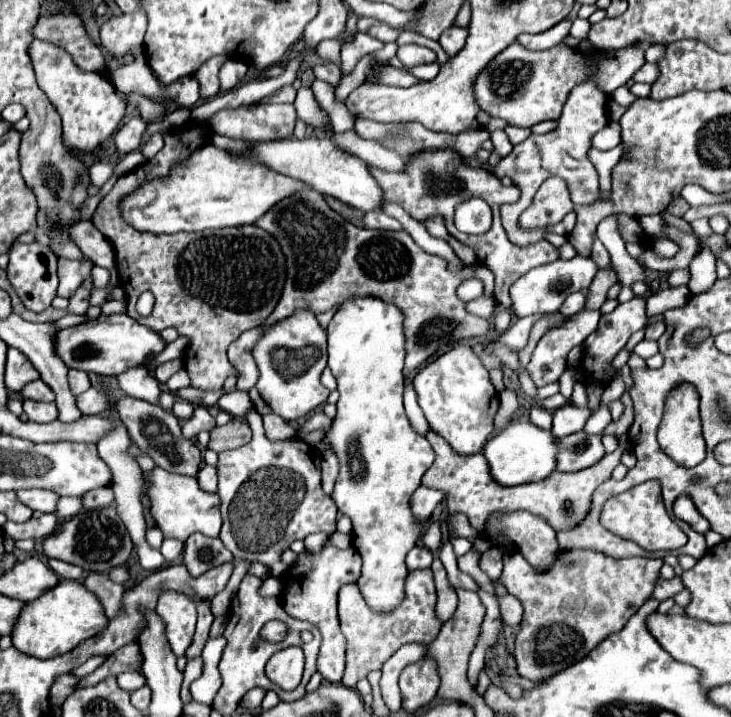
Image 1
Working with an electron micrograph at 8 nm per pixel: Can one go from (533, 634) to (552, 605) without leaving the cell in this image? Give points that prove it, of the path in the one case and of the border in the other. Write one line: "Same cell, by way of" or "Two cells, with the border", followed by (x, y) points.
Same cell, by way of (540, 617)

